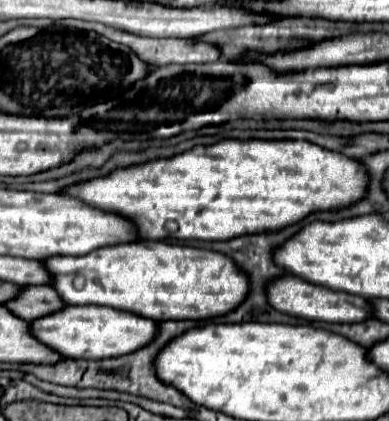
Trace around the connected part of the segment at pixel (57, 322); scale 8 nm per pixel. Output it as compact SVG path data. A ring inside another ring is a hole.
M70 305L58 313L32 321L36 339L66 355L68 359L106 359L128 355L130 351L146 347L158 335L158 329L158 323L152 319L98 305Z

